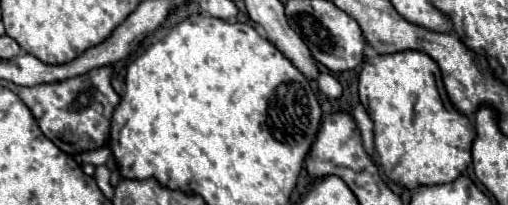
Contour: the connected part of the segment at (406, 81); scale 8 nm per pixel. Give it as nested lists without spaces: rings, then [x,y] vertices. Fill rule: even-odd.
[[[409,49],[367,57],[359,75],[359,99],[373,121],[375,149],[383,171],[407,189],[455,181],[471,163],[475,129],[465,115],[445,107],[431,67],[429,55]]]

